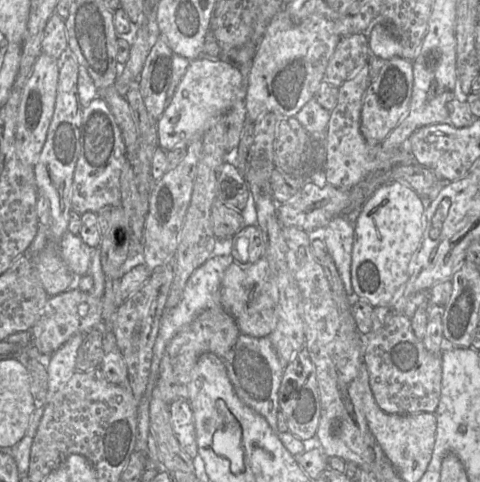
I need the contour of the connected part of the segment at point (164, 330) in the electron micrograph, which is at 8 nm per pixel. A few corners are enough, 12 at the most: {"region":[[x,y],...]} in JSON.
{"region":[[233,256],[210,257],[189,277],[181,300],[165,308],[153,347],[158,379],[167,345],[203,311],[221,306]]}

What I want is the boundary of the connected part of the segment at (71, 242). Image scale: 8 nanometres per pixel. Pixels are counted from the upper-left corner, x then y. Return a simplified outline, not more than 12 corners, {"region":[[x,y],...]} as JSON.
{"region":[[67,231],[58,252],[74,276],[88,275],[92,249]]}

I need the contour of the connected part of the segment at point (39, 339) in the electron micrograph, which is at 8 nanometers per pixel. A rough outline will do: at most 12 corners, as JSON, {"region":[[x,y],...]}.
{"region":[[76,286],[50,296],[31,328],[43,358],[102,321],[103,303]]}

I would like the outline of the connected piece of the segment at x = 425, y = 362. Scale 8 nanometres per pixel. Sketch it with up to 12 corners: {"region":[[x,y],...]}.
{"region":[[391,313],[362,336],[363,361],[387,414],[434,413],[441,354]]}

